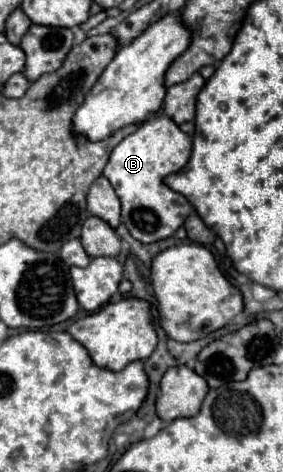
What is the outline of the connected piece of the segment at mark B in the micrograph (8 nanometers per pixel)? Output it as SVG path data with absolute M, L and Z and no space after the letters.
M166 115L148 119L142 127L138 127L138 131L124 137L110 153L110 161L104 167L104 177L112 183L122 203L122 223L134 239L142 243L156 243L172 237L190 215L192 205L188 199L164 185L164 177L180 171L188 163L190 153L192 137L182 133L180 127Z

